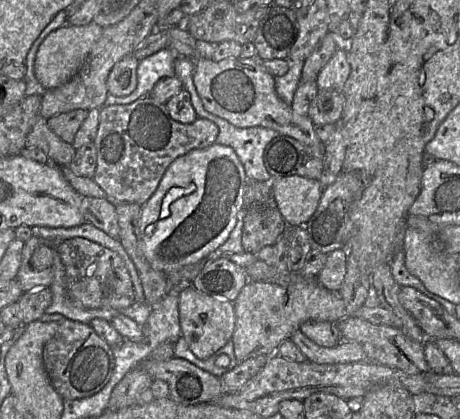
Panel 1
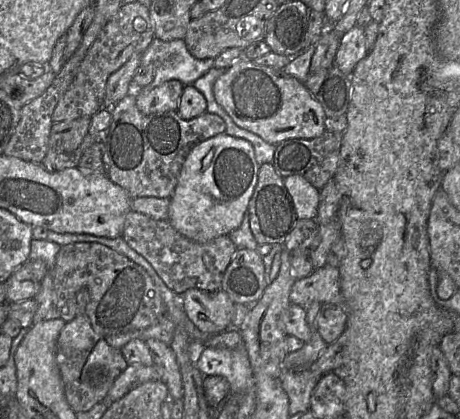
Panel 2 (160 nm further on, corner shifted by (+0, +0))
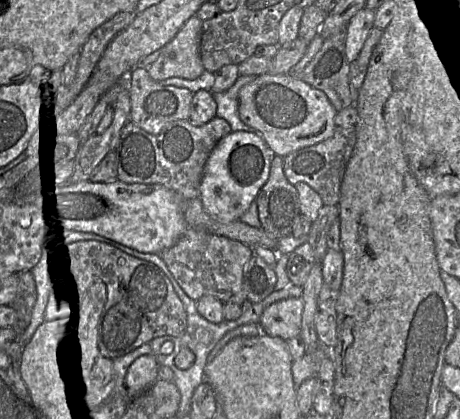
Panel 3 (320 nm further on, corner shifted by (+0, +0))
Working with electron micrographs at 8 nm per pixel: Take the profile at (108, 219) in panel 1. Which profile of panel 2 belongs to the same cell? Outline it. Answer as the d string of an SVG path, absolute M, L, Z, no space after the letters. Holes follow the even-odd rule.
M136 211L126 213L121 238L151 264L171 291L180 296L190 289L221 290L223 275L238 250L228 236L198 243L180 234L168 221L154 220Z

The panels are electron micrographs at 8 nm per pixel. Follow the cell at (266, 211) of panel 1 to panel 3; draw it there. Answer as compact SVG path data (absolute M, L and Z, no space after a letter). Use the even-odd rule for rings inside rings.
M273 156L268 180L255 200L261 228L277 241L293 235L295 219L301 213L298 191L295 185L291 184L285 176L283 159L280 156Z

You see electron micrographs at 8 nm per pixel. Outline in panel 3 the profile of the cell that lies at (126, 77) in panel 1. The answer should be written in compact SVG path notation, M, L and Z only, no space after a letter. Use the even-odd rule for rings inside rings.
M196 15L191 17L161 49L159 57L148 67L154 81L171 77L193 80L205 71L200 56L203 22Z

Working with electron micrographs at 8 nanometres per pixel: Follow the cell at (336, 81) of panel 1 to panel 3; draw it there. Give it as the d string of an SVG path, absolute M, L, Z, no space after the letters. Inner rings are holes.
M361 9L347 26L346 55L349 62L354 62L374 26L376 10Z

